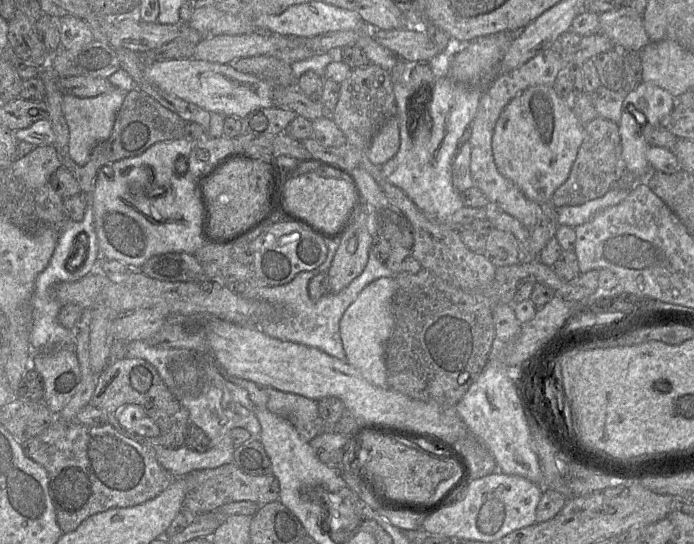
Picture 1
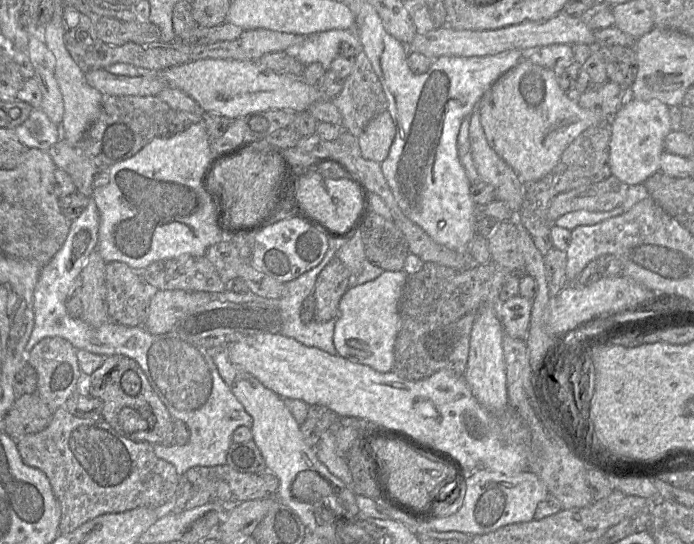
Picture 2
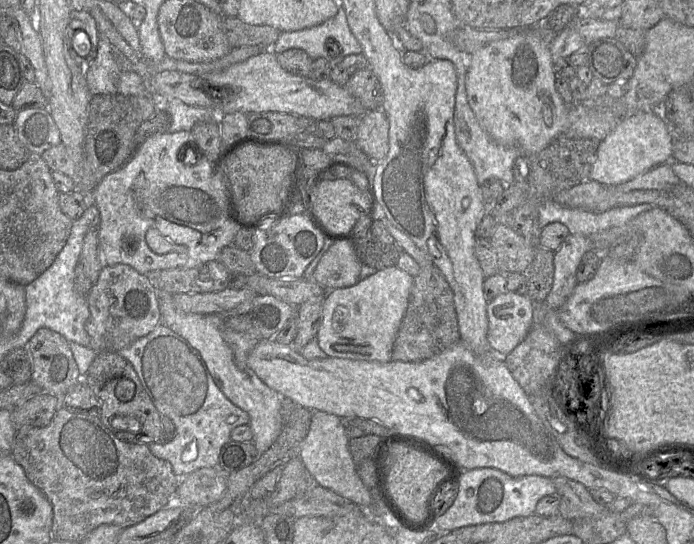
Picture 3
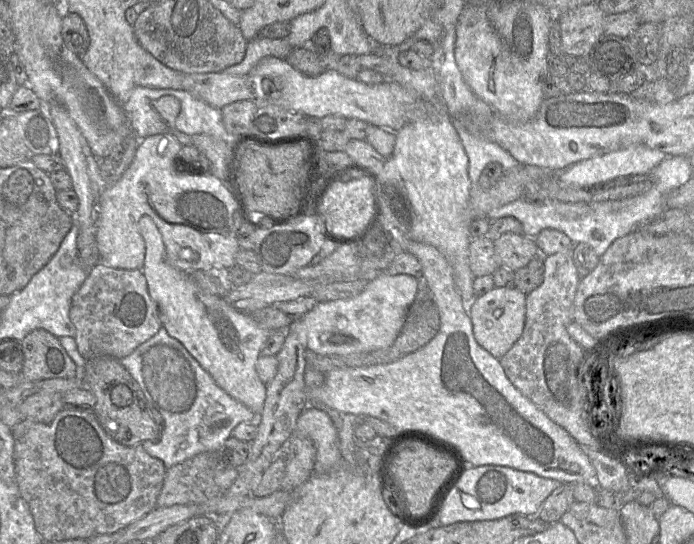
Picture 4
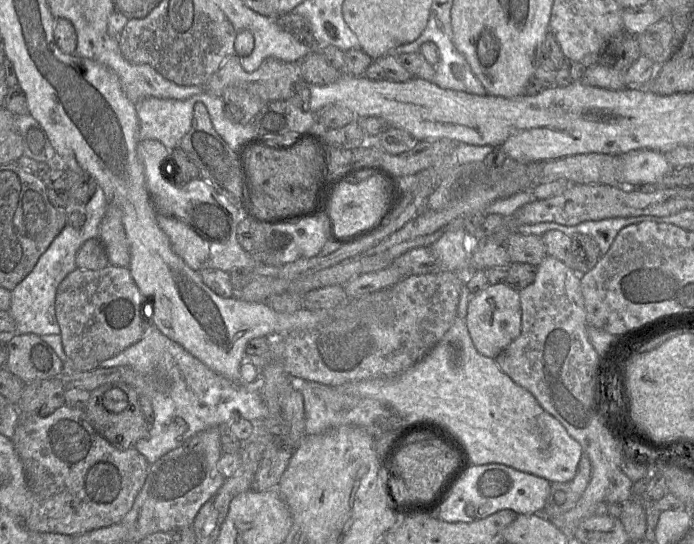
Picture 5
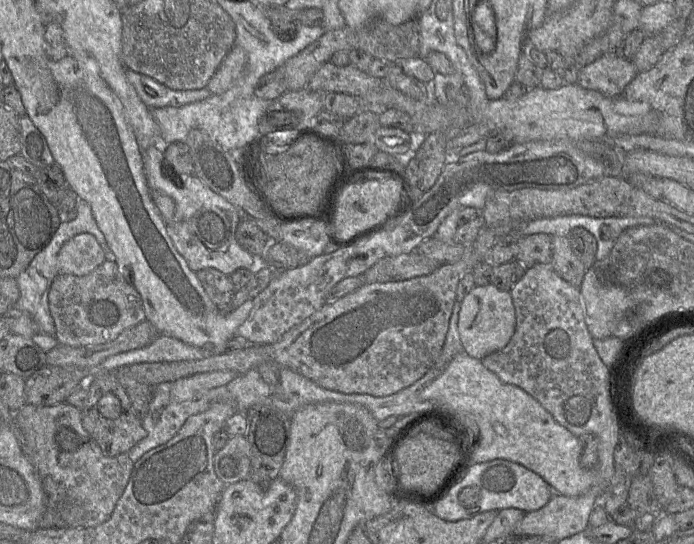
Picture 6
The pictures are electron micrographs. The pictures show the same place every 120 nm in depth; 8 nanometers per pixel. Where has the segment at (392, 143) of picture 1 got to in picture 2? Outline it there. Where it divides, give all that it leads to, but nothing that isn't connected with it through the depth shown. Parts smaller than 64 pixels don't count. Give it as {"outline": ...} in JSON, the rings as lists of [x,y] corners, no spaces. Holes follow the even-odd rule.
{"outline":[[[386,110],[373,118],[358,142],[363,158],[382,163],[388,156],[396,135],[396,128],[390,113]]]}

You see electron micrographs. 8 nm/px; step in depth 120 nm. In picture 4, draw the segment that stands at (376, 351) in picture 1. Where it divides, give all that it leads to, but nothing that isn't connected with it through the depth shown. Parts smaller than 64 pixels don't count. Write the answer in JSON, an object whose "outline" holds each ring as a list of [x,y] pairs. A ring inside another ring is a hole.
{"outline":[[[382,272],[354,298],[318,302],[309,312],[297,318],[306,327],[308,350],[319,355],[349,355],[390,347],[402,330],[418,289],[419,280],[412,276]]]}

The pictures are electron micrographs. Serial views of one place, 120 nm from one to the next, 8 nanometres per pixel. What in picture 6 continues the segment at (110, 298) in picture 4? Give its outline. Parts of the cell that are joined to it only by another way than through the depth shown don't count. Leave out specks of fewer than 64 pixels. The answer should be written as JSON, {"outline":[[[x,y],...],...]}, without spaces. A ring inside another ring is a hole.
{"outline":[[[104,261],[85,276],[58,274],[48,293],[48,306],[58,344],[71,347],[112,341],[122,331],[145,320],[141,297],[111,261]]]}

